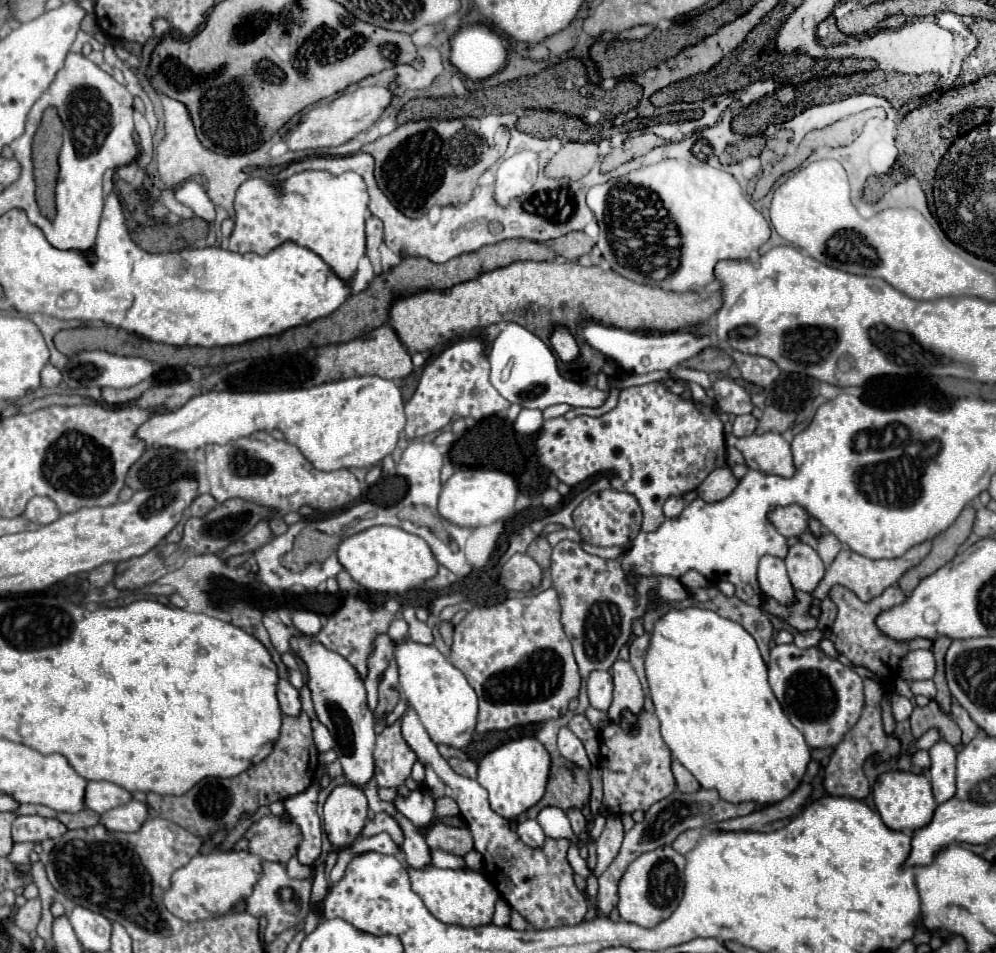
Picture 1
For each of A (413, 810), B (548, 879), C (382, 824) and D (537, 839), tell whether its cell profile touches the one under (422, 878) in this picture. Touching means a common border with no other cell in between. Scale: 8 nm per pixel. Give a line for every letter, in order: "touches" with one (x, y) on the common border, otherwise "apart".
A: apart
B: touches (491, 883)
C: apart
D: apart

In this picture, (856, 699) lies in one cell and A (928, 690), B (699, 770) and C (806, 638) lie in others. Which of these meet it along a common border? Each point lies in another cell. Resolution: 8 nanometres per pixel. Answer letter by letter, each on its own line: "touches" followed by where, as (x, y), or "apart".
A: apart
B: touches (783, 710)
C: touches (804, 648)

